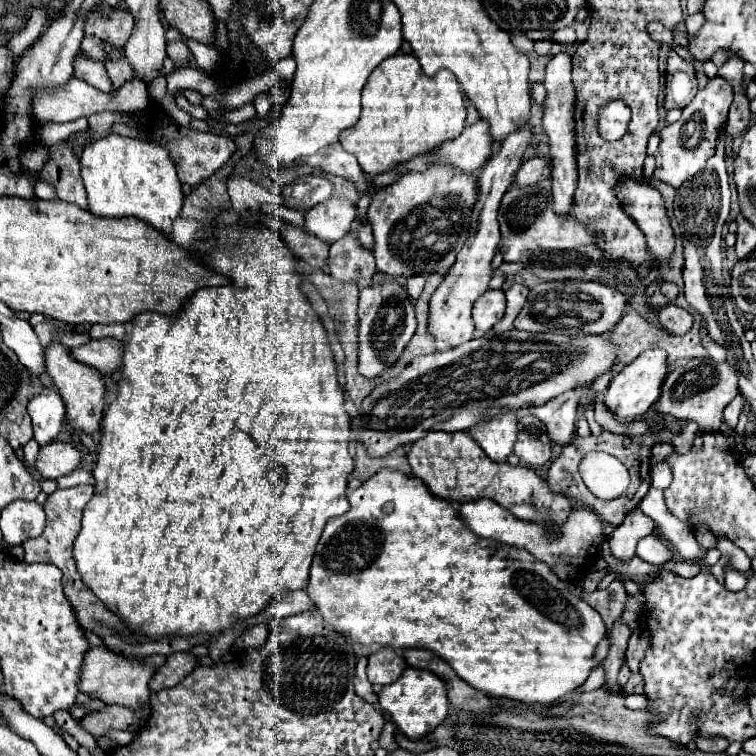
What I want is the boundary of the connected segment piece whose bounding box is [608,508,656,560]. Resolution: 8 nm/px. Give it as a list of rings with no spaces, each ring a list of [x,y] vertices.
[[[634,508],[632,512],[628,512],[624,522],[616,526],[614,532],[608,536],[612,556],[618,560],[630,560],[636,552],[638,540],[652,534],[654,528],[654,520],[648,518],[640,508]]]

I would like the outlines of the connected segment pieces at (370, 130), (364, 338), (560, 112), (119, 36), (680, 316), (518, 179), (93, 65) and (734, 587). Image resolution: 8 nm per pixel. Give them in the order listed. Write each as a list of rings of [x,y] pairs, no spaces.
[[[394,54],[386,58],[370,74],[368,84],[364,86],[362,92],[362,116],[352,128],[348,128],[348,132],[344,132],[344,136],[340,136],[340,142],[346,152],[356,156],[360,168],[366,174],[384,174],[394,164],[408,160],[416,154],[424,154],[440,142],[456,138],[464,130],[464,120],[466,120],[466,106],[456,76],[452,76],[450,72],[448,74],[440,72],[438,76],[432,78],[424,76],[424,72],[420,72],[420,64],[416,56]]]
[[[382,280],[378,284],[366,286],[360,290],[360,360],[358,370],[366,378],[376,378],[382,374],[382,370],[390,364],[394,364],[400,358],[400,352],[412,338],[416,330],[416,318],[414,318],[414,306],[406,292],[406,286],[394,282],[394,280]]]
[[[565,52],[550,58],[546,66],[546,98],[542,102],[542,128],[550,140],[550,160],[552,160],[552,198],[556,202],[556,212],[568,214],[572,196],[578,180],[578,164],[576,164],[576,126],[574,126],[574,104],[576,92],[572,84],[572,59]]]
[[[114,10],[112,16],[102,18],[98,12],[90,12],[86,20],[86,34],[92,34],[100,40],[112,40],[112,44],[124,48],[134,30],[134,16],[126,10]]]
[[[676,304],[652,306],[652,312],[658,316],[660,326],[672,336],[686,334],[692,328],[692,322],[694,322],[694,316],[688,310],[676,306]]]
[[[532,156],[514,174],[514,182],[512,184],[518,186],[518,188],[528,188],[528,186],[536,186],[538,182],[542,182],[548,176],[550,176],[548,160],[546,158],[540,158],[540,156]]]
[[[78,52],[76,58],[74,58],[74,76],[78,80],[102,90],[102,92],[110,92],[112,90],[112,82],[108,78],[104,62],[92,60],[92,58],[84,56],[82,52]]]
[[[726,570],[724,572],[724,578],[726,578],[726,590],[732,590],[732,592],[738,592],[738,590],[744,590],[746,588],[746,582],[748,578],[736,570]]]

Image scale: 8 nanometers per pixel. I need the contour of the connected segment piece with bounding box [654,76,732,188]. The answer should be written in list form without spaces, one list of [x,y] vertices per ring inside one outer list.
[[[720,76],[708,78],[708,84],[702,90],[698,90],[694,100],[682,110],[680,120],[660,130],[660,148],[656,154],[654,178],[674,188],[680,188],[688,178],[700,172],[706,160],[716,152],[716,142],[720,138],[720,130],[724,130],[726,126],[730,104],[732,86]]]

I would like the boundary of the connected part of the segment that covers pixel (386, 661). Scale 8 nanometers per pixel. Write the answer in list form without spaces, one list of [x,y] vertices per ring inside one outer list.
[[[374,652],[368,656],[368,680],[372,684],[388,686],[396,682],[408,668],[400,652]]]

